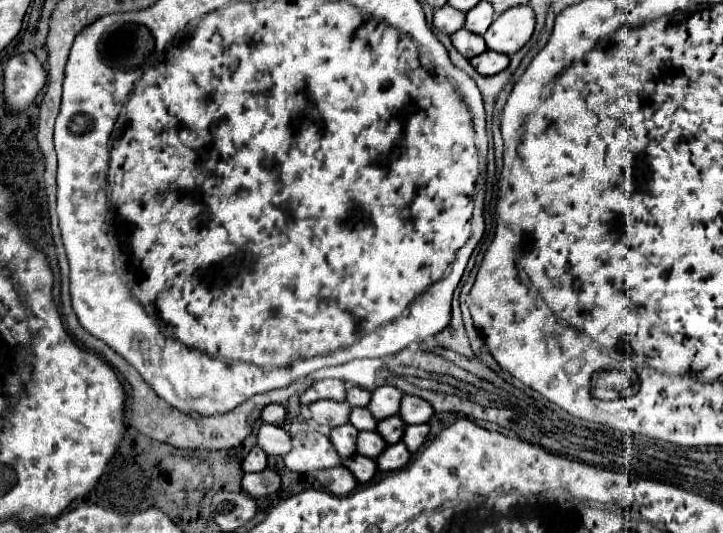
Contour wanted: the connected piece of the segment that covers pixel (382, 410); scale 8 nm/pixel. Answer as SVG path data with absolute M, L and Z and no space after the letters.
M391 385L377 387L377 389L371 393L371 401L369 401L367 409L371 411L371 415L373 415L377 421L381 421L381 419L385 419L385 417L391 417L391 415L397 415L397 413L399 413L401 397L403 397L403 393L397 391L395 387L391 387Z

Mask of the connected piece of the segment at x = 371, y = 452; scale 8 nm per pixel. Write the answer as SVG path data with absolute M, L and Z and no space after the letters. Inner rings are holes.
M361 431L357 435L357 453L359 455L375 459L381 453L381 449L385 449L385 441L375 431Z

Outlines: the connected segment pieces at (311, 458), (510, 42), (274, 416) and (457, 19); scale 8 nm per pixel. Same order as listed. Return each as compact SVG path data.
M293 421L289 427L293 449L283 457L287 469L307 473L317 469L329 469L341 463L339 453L333 449L329 437L311 429L307 421Z
M519 5L501 13L491 23L483 39L491 51L513 55L531 39L533 27L535 27L533 9L529 5Z
M267 405L267 407L263 409L263 413L261 413L261 419L263 419L265 423L271 423L271 425L281 427L281 425L285 423L285 415L287 415L285 407L281 407L281 405Z
M445 5L441 9L435 11L435 17L433 17L433 25L443 31L445 35L451 35L455 31L459 31L465 23L465 13L453 9L451 5Z

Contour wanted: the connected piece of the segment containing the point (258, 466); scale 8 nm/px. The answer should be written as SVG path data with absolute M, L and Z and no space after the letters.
M253 447L251 453L243 461L243 471L245 473L257 473L257 471L263 471L265 467L267 467L267 455L261 453L259 447Z

